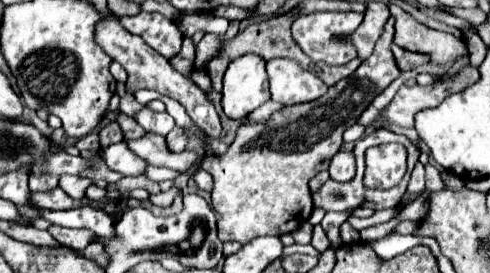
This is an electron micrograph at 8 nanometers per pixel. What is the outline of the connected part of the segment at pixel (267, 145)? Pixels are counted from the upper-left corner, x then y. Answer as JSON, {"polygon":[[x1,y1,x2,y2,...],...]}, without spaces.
{"polygon":[[393,18,387,20,385,30,381,34,381,38,375,44,373,54,361,62,361,66,345,80,339,80,335,86,331,86,327,90,327,94,323,94,321,98,307,102,307,104,299,104,299,106,285,106,281,110,277,110,267,122,257,122,257,124,241,124,239,126,239,134,233,140,233,144,227,148,225,154,197,154,195,150,185,150,185,152,171,152,167,148,167,140,163,136,155,136,155,134,147,134,135,142,127,142,129,148,143,160,147,160,153,166,165,166,177,172,185,172,189,168,193,168,195,164,203,170,207,170,213,176,213,190,211,190,211,208,219,214,217,220,217,236,221,242,229,242,229,240,237,240,241,244,247,244,249,240,257,238,257,236,265,236,265,234,273,234,273,236,283,236,289,234,293,230,297,230,303,222,309,220,311,212,313,212,313,200,311,200,311,190,309,190,309,180,319,174,321,170,329,168,331,158,339,152,341,144,343,144,343,132,357,124,359,116,363,114,363,104,365,108,373,102,373,98,377,94,381,94,395,78,399,78,401,70,395,64,393,52,391,52,391,44,393,44]]}

